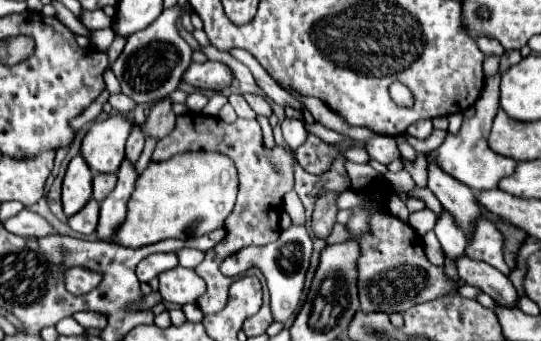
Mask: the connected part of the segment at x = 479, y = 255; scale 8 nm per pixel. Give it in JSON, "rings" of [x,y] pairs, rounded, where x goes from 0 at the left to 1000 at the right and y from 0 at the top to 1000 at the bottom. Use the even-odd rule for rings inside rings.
{"rings":[[[885,636],[874,683],[878,683],[878,695],[867,701],[860,748],[867,760],[889,760],[889,765],[904,771],[908,783],[922,789],[926,801],[945,806],[945,789],[930,765],[930,689],[915,666],[915,654],[896,636]]]}

